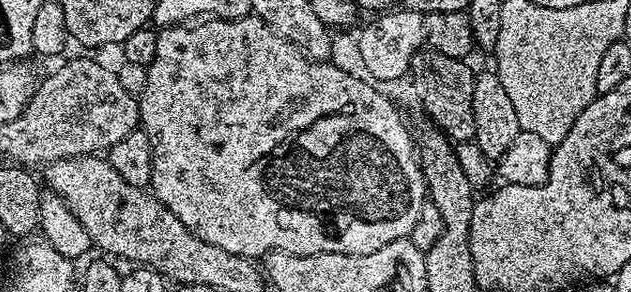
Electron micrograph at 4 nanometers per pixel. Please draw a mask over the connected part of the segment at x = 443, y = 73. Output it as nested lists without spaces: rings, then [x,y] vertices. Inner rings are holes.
[[[427,47],[415,53],[410,66],[412,89],[429,117],[431,124],[440,130],[452,143],[470,141],[475,138],[474,127],[474,83],[476,73],[467,60],[442,55]]]

